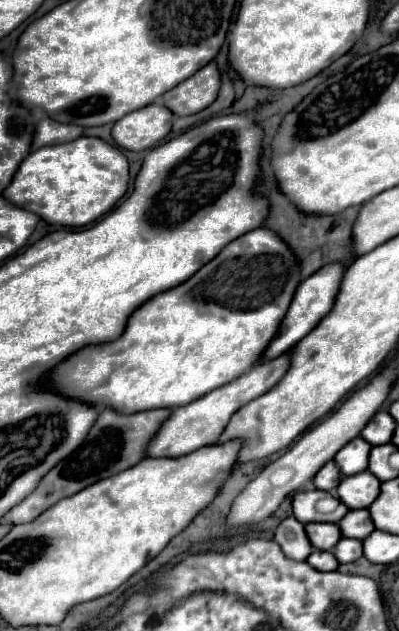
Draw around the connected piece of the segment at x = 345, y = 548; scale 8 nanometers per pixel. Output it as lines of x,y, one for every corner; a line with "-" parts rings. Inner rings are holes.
340,538
340,542
334,546
334,556
338,558
338,562
354,562
358,558
364,556
362,552
362,542
354,540
354,538

